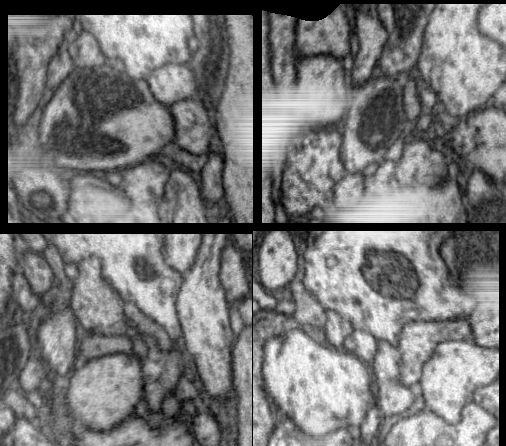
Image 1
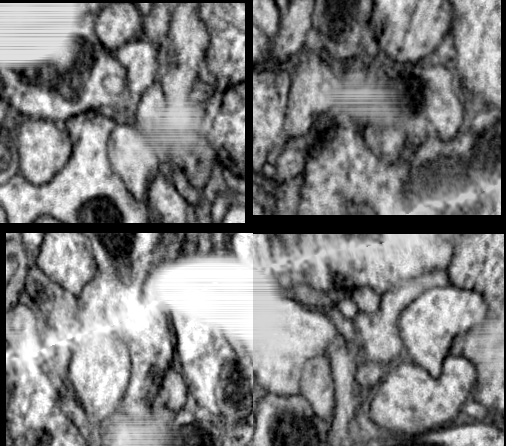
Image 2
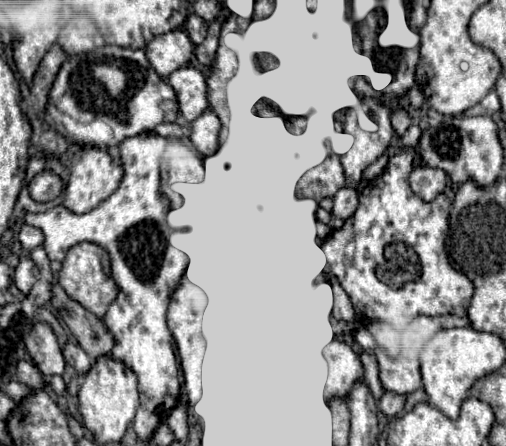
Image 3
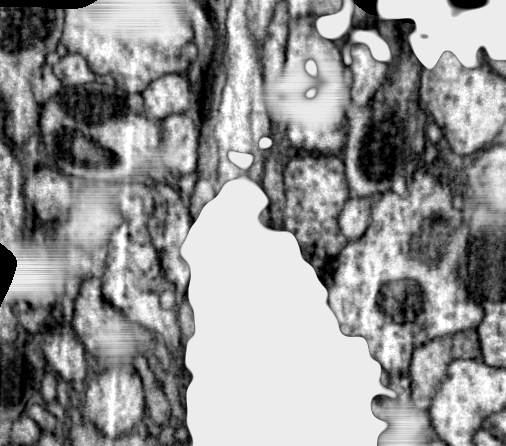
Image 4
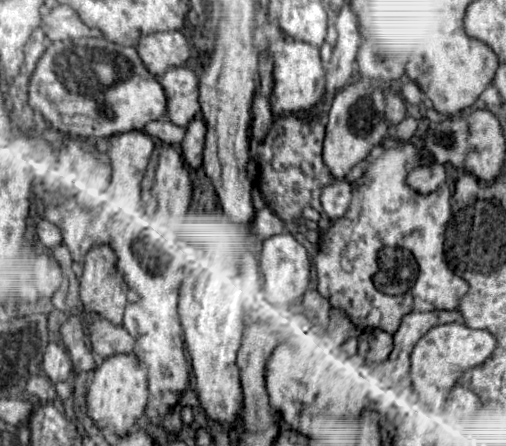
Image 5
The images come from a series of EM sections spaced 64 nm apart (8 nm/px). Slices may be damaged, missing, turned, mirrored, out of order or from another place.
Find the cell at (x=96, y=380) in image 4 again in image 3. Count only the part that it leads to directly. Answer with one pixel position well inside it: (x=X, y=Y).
(x=108, y=402)

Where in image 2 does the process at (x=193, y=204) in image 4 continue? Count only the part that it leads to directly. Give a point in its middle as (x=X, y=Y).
(x=152, y=109)

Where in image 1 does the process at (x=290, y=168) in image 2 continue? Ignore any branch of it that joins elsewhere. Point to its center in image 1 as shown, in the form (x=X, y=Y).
(x=349, y=192)

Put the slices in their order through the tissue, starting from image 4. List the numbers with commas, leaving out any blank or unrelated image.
4, 1, 5, 3, 2

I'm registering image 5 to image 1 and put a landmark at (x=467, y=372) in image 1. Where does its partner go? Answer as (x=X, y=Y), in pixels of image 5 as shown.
(x=459, y=356)

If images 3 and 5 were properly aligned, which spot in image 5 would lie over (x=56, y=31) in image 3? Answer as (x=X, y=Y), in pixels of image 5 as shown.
(x=39, y=20)

